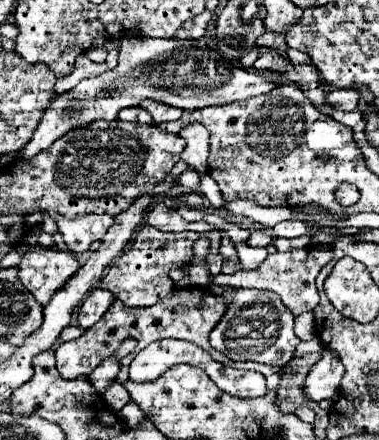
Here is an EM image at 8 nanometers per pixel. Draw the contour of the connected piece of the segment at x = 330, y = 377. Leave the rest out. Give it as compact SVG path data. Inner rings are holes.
M323 349L323 357L313 365L305 381L305 393L313 401L333 399L339 393L343 379L343 365L333 349Z

